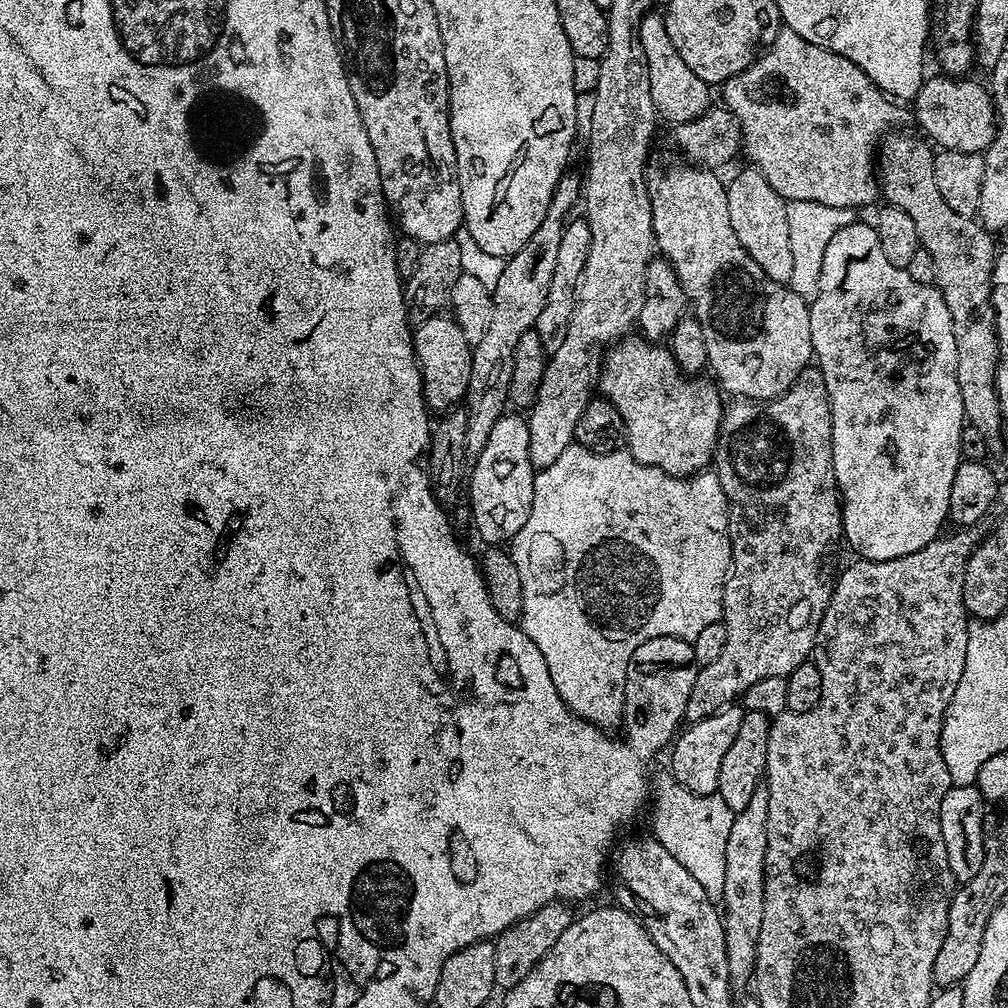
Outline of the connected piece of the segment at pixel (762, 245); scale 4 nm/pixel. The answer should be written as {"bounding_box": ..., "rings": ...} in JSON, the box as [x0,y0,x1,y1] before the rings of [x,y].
{"bounding_box":[726,166,794,284],"rings":[[[744,166],[744,169],[726,184],[728,205],[730,206],[730,226],[738,234],[738,242],[766,270],[769,280],[779,284],[788,284],[790,273],[794,270],[794,257],[790,251],[790,222],[788,221],[788,204],[770,186],[758,169]]]}

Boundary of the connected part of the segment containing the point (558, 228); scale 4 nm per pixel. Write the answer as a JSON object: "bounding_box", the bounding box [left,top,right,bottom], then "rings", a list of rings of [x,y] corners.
{"bounding_box":[466,170,582,458],"rings":[[[572,170],[565,171],[564,177],[554,186],[554,198],[550,198],[550,206],[546,218],[542,218],[542,226],[534,230],[534,235],[530,237],[530,242],[522,246],[513,256],[507,257],[502,275],[498,277],[498,286],[492,289],[492,305],[494,311],[490,317],[490,326],[486,334],[482,337],[482,342],[478,342],[472,349],[472,365],[470,366],[470,382],[468,383],[468,394],[466,397],[466,411],[468,421],[466,422],[466,450],[469,457],[475,458],[482,454],[486,446],[486,438],[490,438],[490,430],[494,430],[494,422],[505,415],[510,401],[508,391],[510,390],[510,380],[514,374],[514,352],[518,347],[518,341],[522,334],[533,331],[536,327],[538,314],[542,314],[542,306],[546,304],[546,294],[550,294],[550,278],[554,278],[554,266],[558,259],[558,242],[562,242],[562,230],[566,223],[568,211],[572,207],[579,205],[582,200],[582,180],[576,176]]]}

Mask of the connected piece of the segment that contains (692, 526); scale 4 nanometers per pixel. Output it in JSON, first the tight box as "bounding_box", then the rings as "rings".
{"bounding_box":[510,442,732,730],"rings":[[[573,442],[569,448],[562,450],[561,456],[556,459],[550,466],[539,469],[536,473],[536,481],[534,482],[534,502],[530,506],[530,518],[526,518],[526,526],[522,526],[522,530],[518,530],[518,534],[510,541],[510,551],[512,553],[512,561],[514,566],[518,566],[518,578],[522,578],[522,614],[519,618],[519,626],[526,634],[526,638],[530,638],[530,642],[534,642],[534,646],[538,646],[538,650],[542,650],[542,658],[546,658],[546,666],[550,670],[550,679],[554,682],[554,690],[558,690],[558,694],[562,698],[562,702],[566,702],[568,709],[572,711],[580,719],[596,725],[597,728],[612,730],[612,727],[619,725],[624,719],[624,683],[626,682],[626,670],[630,658],[634,654],[634,650],[638,650],[638,646],[642,646],[642,642],[646,642],[650,638],[658,638],[659,636],[673,636],[679,640],[691,641],[698,638],[698,633],[706,626],[717,619],[718,614],[724,611],[724,581],[728,578],[728,573],[732,567],[732,543],[728,537],[728,527],[726,525],[726,517],[728,515],[728,498],[724,493],[724,487],[720,481],[720,477],[715,471],[705,470],[696,473],[695,476],[687,478],[682,476],[671,476],[662,470],[658,470],[654,466],[646,466],[642,462],[638,462],[632,457],[627,450],[617,450],[615,452],[591,452],[588,448]]]}

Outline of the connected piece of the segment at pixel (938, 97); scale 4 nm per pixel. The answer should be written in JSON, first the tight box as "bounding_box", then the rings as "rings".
{"bounding_box":[912,74,999,153],"rings":[[[939,74],[932,78],[927,77],[920,87],[916,99],[913,101],[912,110],[914,118],[918,120],[924,133],[937,147],[945,151],[960,153],[984,153],[992,144],[999,128],[999,117],[996,115],[995,99],[984,87],[972,82],[970,78],[955,78]]]}

